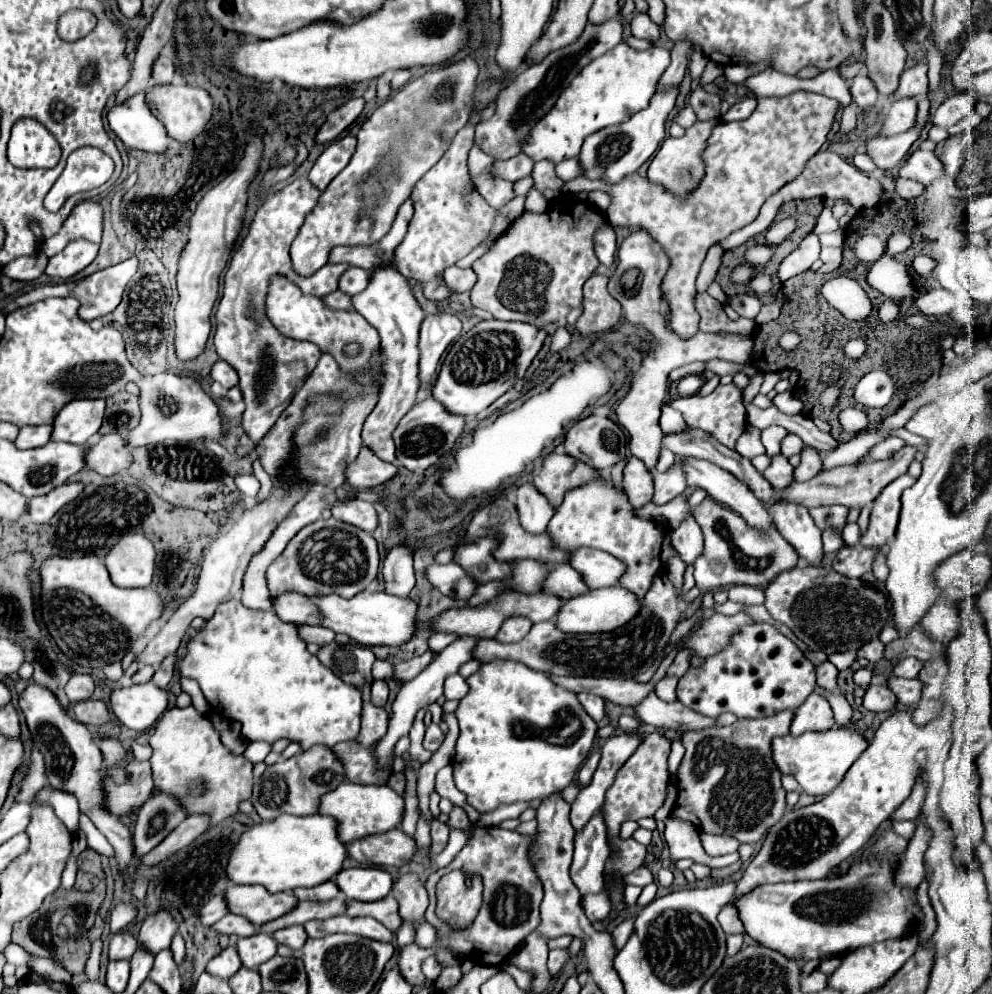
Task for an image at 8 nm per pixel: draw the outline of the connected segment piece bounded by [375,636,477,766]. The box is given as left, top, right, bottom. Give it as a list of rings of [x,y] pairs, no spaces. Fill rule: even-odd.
[[[473,636],[457,638],[457,640],[451,642],[445,650],[441,650],[441,652],[435,656],[435,660],[433,660],[417,678],[413,678],[413,680],[409,680],[409,682],[405,682],[405,684],[401,686],[401,692],[397,694],[397,698],[395,698],[395,702],[393,702],[393,716],[391,716],[391,720],[389,720],[389,730],[387,730],[387,734],[381,738],[381,742],[379,742],[379,746],[377,746],[377,752],[375,752],[381,766],[383,766],[383,764],[389,764],[397,740],[399,740],[401,736],[409,734],[409,728],[411,728],[413,718],[415,718],[415,712],[417,712],[419,708],[425,708],[425,706],[429,706],[431,702],[435,702],[435,700],[439,698],[439,694],[443,692],[443,682],[445,682],[445,678],[447,678],[449,674],[457,674],[459,668],[461,668],[465,662],[473,660],[473,650],[475,650],[475,646],[477,646],[477,638],[473,638]]]

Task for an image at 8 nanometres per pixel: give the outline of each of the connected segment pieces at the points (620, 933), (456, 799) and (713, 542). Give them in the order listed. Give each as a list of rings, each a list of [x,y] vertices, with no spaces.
[[[627,918],[627,920],[623,920],[611,934],[613,934],[613,938],[615,938],[615,944],[617,944],[617,948],[621,950],[625,944],[627,944],[627,940],[629,940],[629,936],[633,934],[633,920],[635,918]]]
[[[443,766],[439,772],[437,772],[437,782],[435,782],[435,792],[441,796],[441,798],[447,798],[451,800],[455,806],[459,806],[466,811],[470,816],[471,821],[477,821],[480,817],[480,813],[471,807],[467,800],[465,800],[465,794],[461,790],[457,790],[455,782],[453,782],[453,768],[451,766]]]
[[[709,496],[695,506],[691,514],[705,536],[705,550],[695,562],[695,582],[701,590],[713,590],[727,584],[761,586],[771,582],[779,572],[795,568],[799,562],[797,552],[787,540],[783,540],[783,536],[779,536],[775,524],[765,530],[749,528],[749,524],[745,524],[737,512],[717,504]]]

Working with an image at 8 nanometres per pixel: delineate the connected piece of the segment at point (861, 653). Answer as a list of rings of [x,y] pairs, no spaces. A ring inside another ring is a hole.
[[[871,640],[869,644],[863,644],[857,650],[857,656],[859,658],[867,658],[869,662],[879,662],[883,658],[883,650],[885,650],[885,646],[879,640]]]

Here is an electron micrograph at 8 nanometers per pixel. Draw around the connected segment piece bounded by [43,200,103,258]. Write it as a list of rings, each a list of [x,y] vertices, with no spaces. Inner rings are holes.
[[[95,200],[79,202],[71,210],[71,214],[65,220],[63,228],[59,230],[59,234],[55,234],[53,244],[49,244],[49,240],[45,240],[43,252],[51,258],[57,252],[61,252],[67,242],[77,240],[77,238],[91,240],[91,242],[97,242],[99,244],[101,230],[103,230],[103,210],[101,210],[99,202],[95,202]]]

